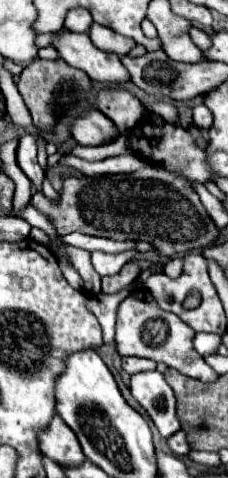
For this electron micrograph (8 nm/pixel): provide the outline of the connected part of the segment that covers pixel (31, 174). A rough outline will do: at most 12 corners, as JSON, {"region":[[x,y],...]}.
{"region":[[37,138],[19,140],[17,162],[37,190],[45,172],[37,164]]}

